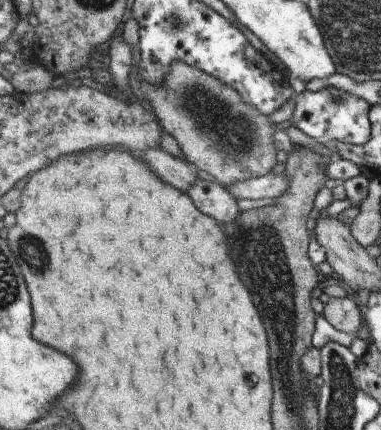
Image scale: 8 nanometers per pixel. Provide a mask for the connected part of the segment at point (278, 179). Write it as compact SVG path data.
M266 174L260 177L253 177L248 181L239 181L229 190L237 200L261 200L261 198L280 197L288 188L290 182L283 174Z

